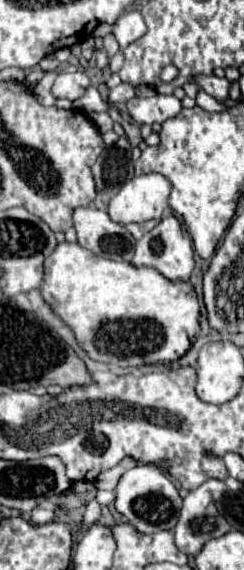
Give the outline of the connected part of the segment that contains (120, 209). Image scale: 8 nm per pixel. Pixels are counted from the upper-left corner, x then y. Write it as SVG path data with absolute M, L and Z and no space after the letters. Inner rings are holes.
M161 173L137 175L111 199L107 213L121 225L161 219L163 211L169 207L169 193L171 183Z

